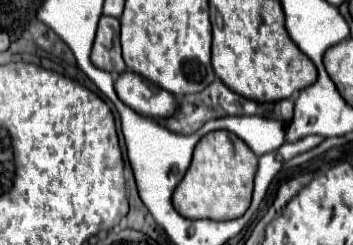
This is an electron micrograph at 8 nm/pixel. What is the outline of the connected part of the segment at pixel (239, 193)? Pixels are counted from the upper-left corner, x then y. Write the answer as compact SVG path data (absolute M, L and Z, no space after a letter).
M211 131L197 143L191 167L173 193L175 209L187 219L225 221L241 217L251 203L257 159L259 157L233 133Z

